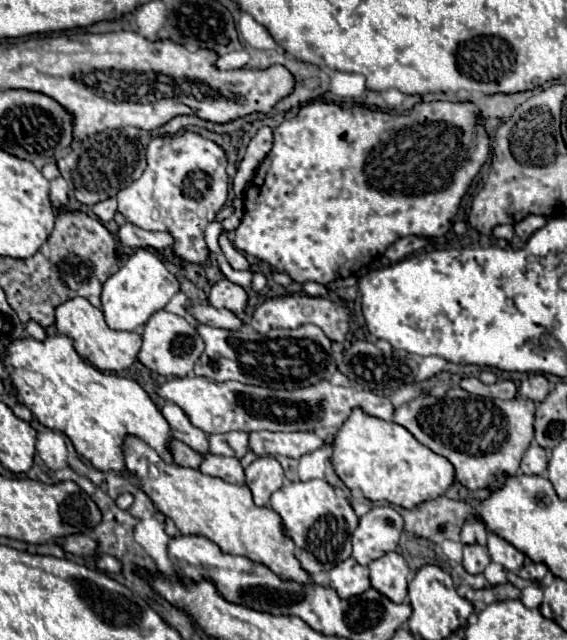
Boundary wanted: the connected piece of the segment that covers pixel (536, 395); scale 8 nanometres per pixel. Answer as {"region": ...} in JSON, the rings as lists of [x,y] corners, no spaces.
{"region":[[[527,374],[527,380],[521,384],[519,392],[535,402],[541,402],[549,394],[549,382],[543,374]]]}

